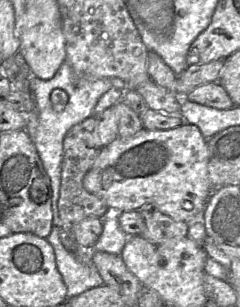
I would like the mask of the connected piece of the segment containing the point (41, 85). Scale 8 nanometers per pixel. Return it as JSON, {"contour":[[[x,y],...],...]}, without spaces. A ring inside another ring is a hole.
{"contour":[[[65,61],[55,76],[50,80],[42,80],[32,76],[29,83],[29,90],[36,105],[36,113],[27,114],[27,125],[24,130],[31,137],[38,155],[42,161],[44,170],[50,179],[52,191],[53,226],[61,227],[61,220],[58,211],[58,199],[60,194],[63,142],[69,130],[94,116],[94,109],[99,99],[113,87],[110,79],[86,79],[78,77],[70,65]],[[54,89],[62,89],[68,95],[68,103],[61,111],[56,111],[50,100],[51,92]]]}

